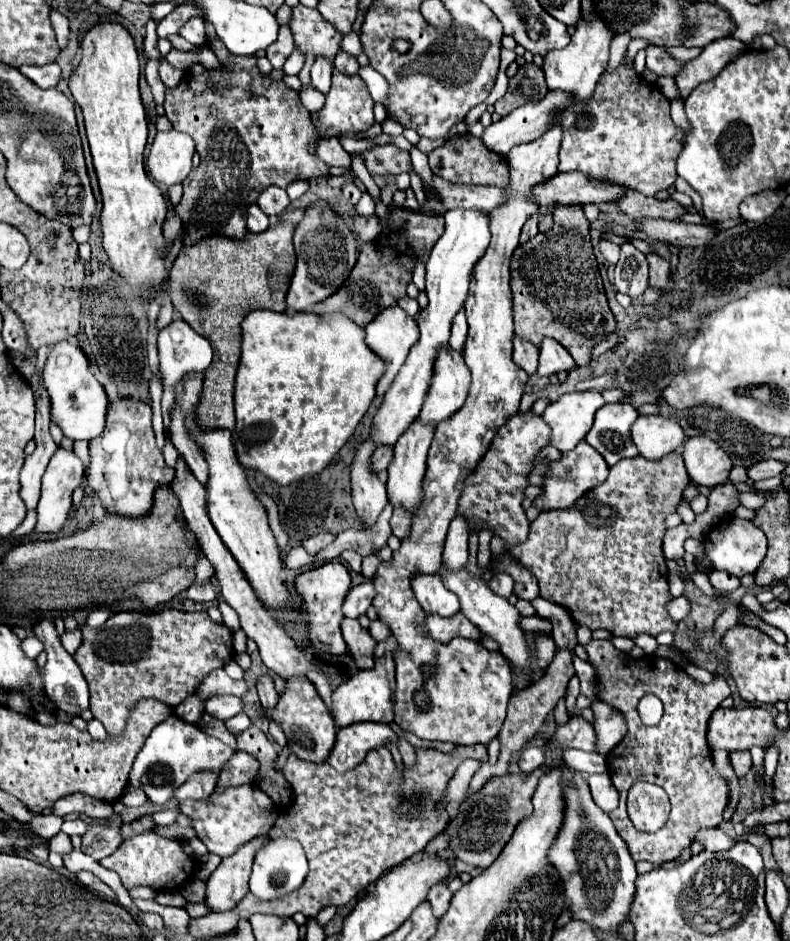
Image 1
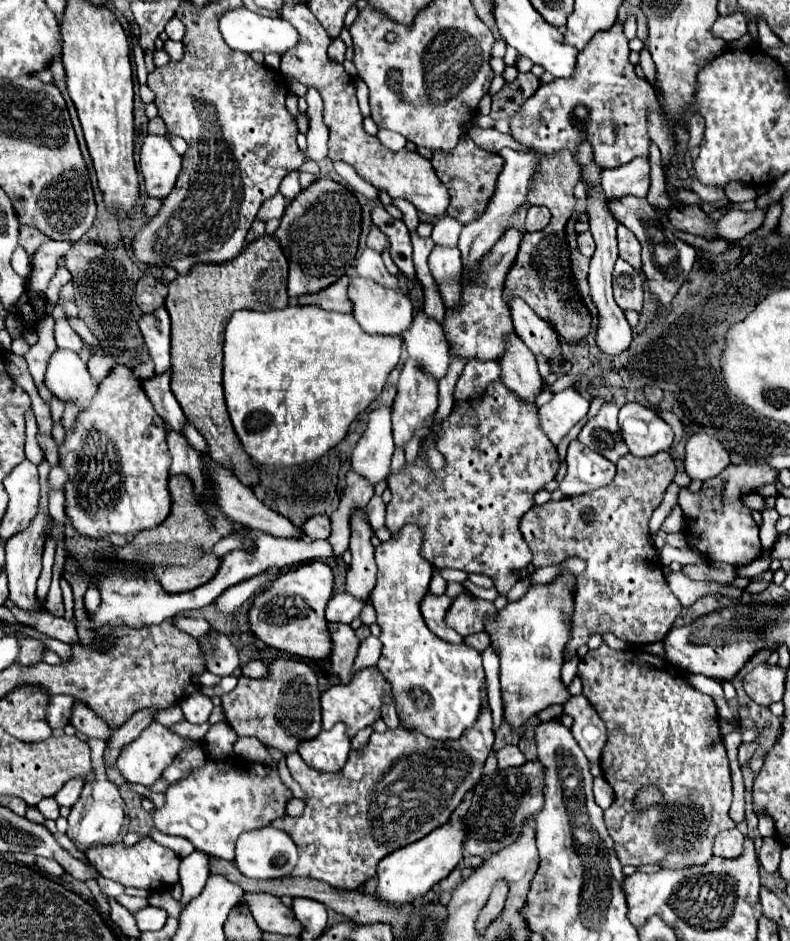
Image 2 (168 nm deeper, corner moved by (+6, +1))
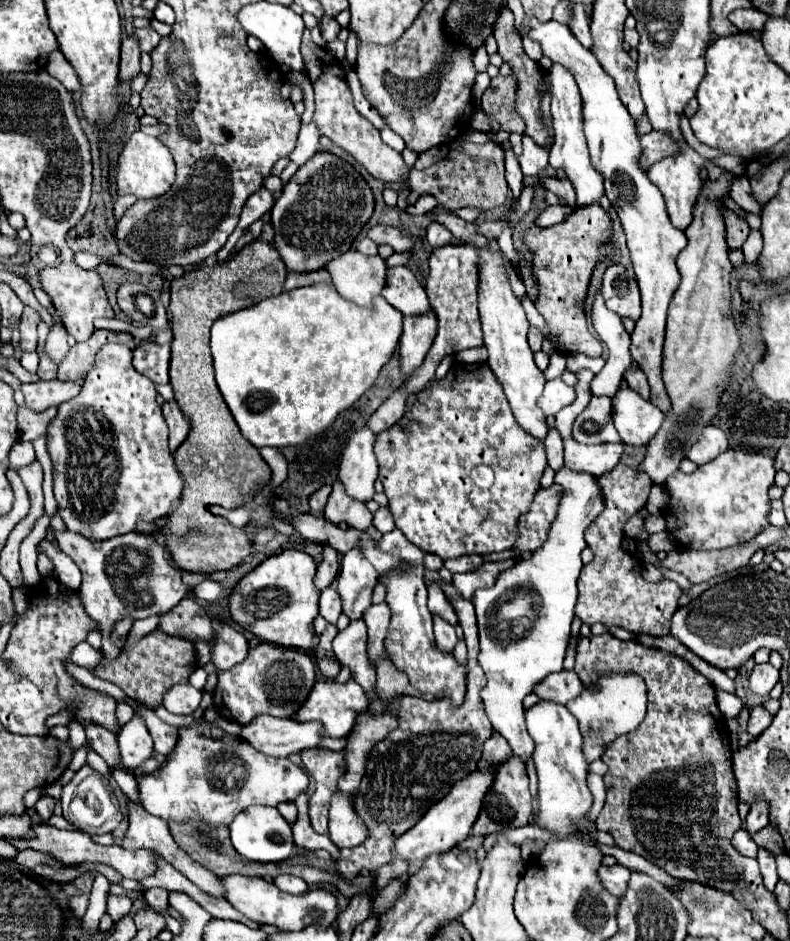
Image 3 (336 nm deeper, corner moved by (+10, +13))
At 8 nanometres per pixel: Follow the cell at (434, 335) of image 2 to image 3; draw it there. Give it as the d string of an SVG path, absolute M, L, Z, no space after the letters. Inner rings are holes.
M406 266L388 268L388 286L384 286L382 296L404 316L418 316L430 310L424 286Z

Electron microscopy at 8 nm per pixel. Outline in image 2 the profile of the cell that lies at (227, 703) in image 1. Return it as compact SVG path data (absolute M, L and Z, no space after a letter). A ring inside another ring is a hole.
M192 692L190 696L186 696L182 702L182 712L184 712L184 718L192 724L202 724L202 722L208 722L212 710L214 710L214 704L208 696L204 696L202 692Z

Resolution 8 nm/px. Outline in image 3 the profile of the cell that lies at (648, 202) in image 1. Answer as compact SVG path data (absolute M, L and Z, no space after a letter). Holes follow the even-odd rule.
M724 210L724 220L726 220L726 242L732 250L742 248L750 234L750 226L746 220L738 218L732 210Z

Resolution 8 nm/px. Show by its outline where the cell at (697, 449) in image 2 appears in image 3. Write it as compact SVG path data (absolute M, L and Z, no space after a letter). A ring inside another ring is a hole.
M708 426L706 430L702 430L698 442L690 448L688 458L700 466L700 464L712 462L724 450L728 450L726 434L720 428L716 428L716 426Z

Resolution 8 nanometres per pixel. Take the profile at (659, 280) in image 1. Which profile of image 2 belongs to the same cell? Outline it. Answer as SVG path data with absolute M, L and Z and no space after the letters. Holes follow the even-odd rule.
M618 226L618 246L620 246L620 258L630 262L636 270L642 270L642 254L640 254L640 242L626 226Z

